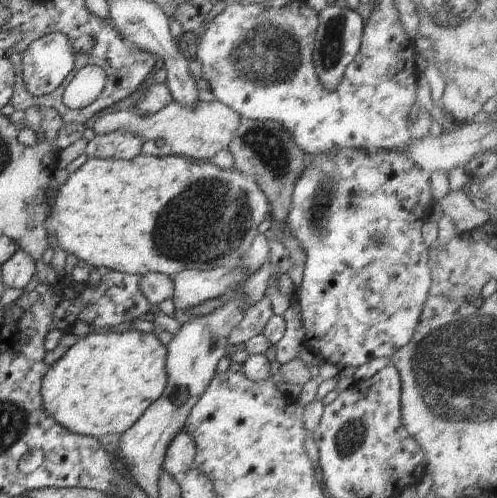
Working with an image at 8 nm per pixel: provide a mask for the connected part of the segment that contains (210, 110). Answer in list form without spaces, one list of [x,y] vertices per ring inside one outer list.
[[[215,98],[210,102],[198,101],[193,107],[184,106],[173,100],[153,115],[142,115],[132,108],[104,114],[95,120],[92,129],[97,135],[122,129],[138,135],[144,141],[161,138],[170,145],[174,155],[185,158],[190,156],[195,160],[210,160],[220,150],[228,148],[242,122],[243,119],[237,112]]]

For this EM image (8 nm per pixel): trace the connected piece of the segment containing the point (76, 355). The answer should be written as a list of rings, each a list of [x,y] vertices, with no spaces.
[[[92,331],[49,367],[41,395],[46,412],[66,430],[99,439],[132,428],[167,385],[167,348],[154,332]]]

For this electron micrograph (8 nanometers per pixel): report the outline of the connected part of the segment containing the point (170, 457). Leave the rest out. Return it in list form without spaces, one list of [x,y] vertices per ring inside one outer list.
[[[185,430],[180,431],[167,448],[163,470],[172,476],[184,474],[194,466],[195,452],[196,447],[192,437]]]

